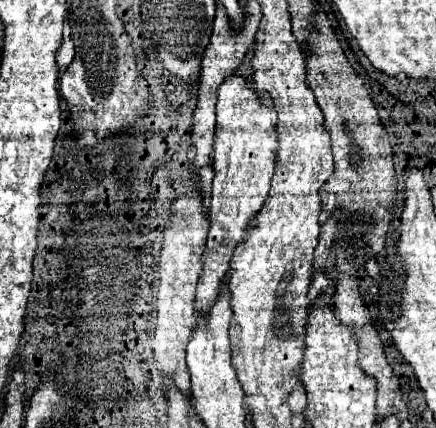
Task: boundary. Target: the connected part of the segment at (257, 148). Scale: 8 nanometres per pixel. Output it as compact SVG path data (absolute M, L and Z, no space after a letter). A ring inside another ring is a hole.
M231 76L219 86L219 100L217 100L217 130L215 130L215 152L213 152L213 192L211 192L211 216L209 216L209 236L207 246L203 252L203 276L197 286L195 298L195 312L205 312L213 300L217 300L217 292L221 290L221 280L227 276L231 256L235 248L247 238L247 230L255 224L255 214L259 214L267 194L269 194L269 180L275 170L275 156L277 156L277 112L269 102L263 102L263 96L253 90L253 82L247 82L239 76Z

